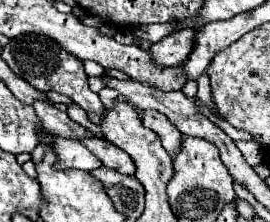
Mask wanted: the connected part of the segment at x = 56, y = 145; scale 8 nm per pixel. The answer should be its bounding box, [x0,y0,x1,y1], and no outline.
[52,138,102,172]

